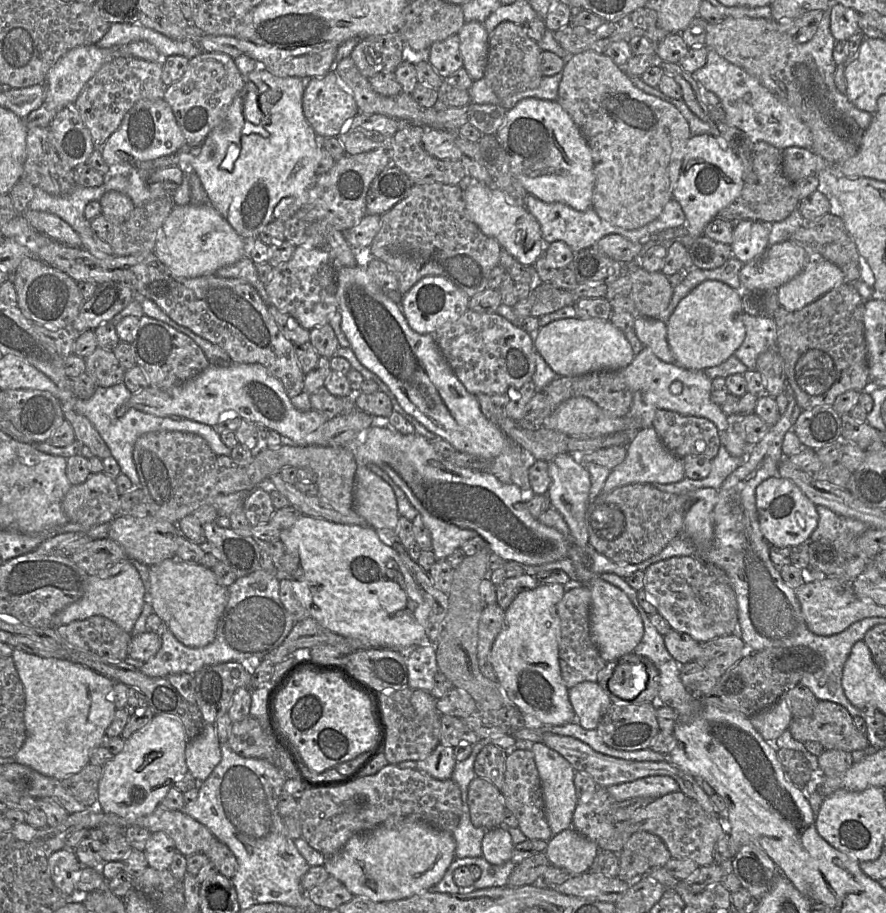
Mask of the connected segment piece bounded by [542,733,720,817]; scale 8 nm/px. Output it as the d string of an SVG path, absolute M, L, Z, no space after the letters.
M543 733L542 742L562 755L576 771L589 774L598 786L608 788L609 786L615 784L631 782L647 776L670 776L678 783L680 790L688 797L695 800L707 813L709 813L711 816L720 817L712 804L710 797L705 793L698 780L693 775L684 771L674 763L670 763L668 761L640 762L618 759L595 751L592 747L579 739L553 733Z

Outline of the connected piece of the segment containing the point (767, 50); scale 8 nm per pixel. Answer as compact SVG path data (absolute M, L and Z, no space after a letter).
M728 16L706 28L707 48L743 68L771 93L792 108L812 133L812 152L831 164L841 164L858 152L864 131L835 103L812 56L803 44L781 31L773 18Z

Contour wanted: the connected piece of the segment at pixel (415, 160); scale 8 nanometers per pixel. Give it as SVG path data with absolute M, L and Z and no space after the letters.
M399 122L390 149L391 164L403 171L413 184L443 183L459 185L466 176L466 170L461 160L441 160L431 156L423 147L422 135L425 127L409 122Z

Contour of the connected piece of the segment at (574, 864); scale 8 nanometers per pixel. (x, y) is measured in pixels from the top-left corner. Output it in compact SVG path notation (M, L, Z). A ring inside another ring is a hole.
M575 829L553 835L545 851L550 864L565 869L571 876L585 873L592 865L599 846Z

